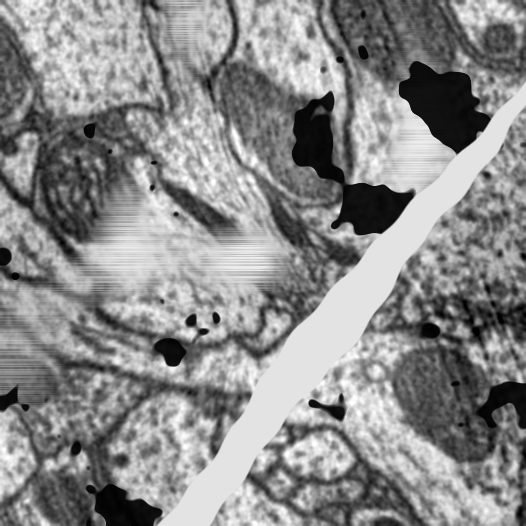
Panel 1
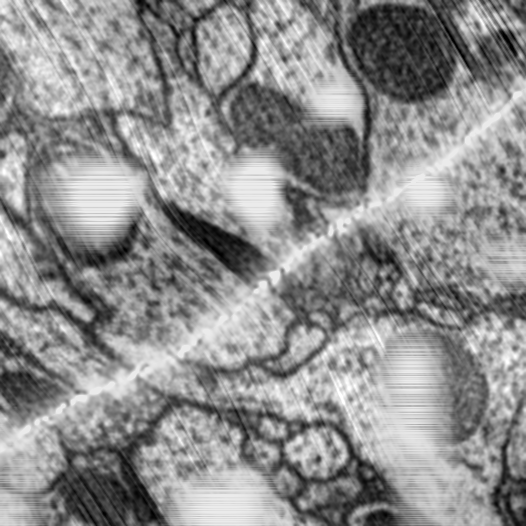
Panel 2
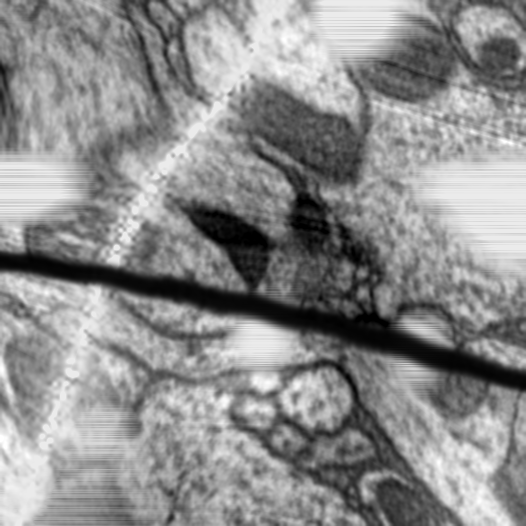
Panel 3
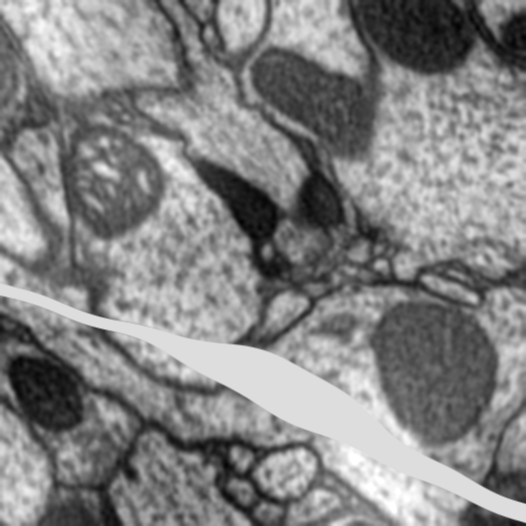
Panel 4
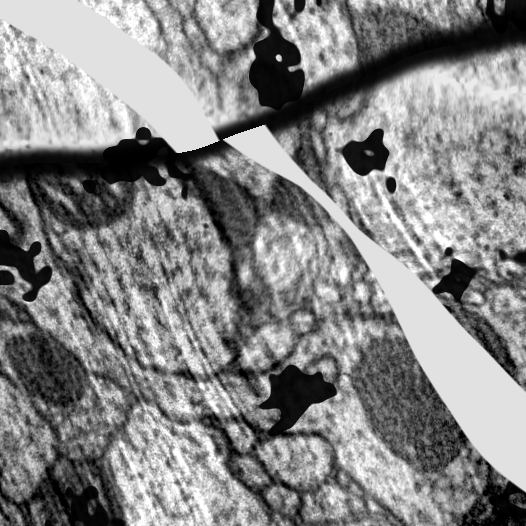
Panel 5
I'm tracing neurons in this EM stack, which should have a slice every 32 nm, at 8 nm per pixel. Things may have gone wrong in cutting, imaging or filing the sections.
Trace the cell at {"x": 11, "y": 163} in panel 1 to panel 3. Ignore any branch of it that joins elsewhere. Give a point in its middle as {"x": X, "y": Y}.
{"x": 4, "y": 228}

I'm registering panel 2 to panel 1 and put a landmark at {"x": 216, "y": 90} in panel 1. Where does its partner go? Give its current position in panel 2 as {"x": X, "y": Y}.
{"x": 228, "y": 113}

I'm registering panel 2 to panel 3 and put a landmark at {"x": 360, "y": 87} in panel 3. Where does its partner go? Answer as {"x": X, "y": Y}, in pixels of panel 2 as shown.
{"x": 356, "y": 81}

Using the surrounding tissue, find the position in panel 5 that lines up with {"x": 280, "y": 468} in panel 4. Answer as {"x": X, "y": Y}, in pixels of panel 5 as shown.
{"x": 292, "y": 453}

